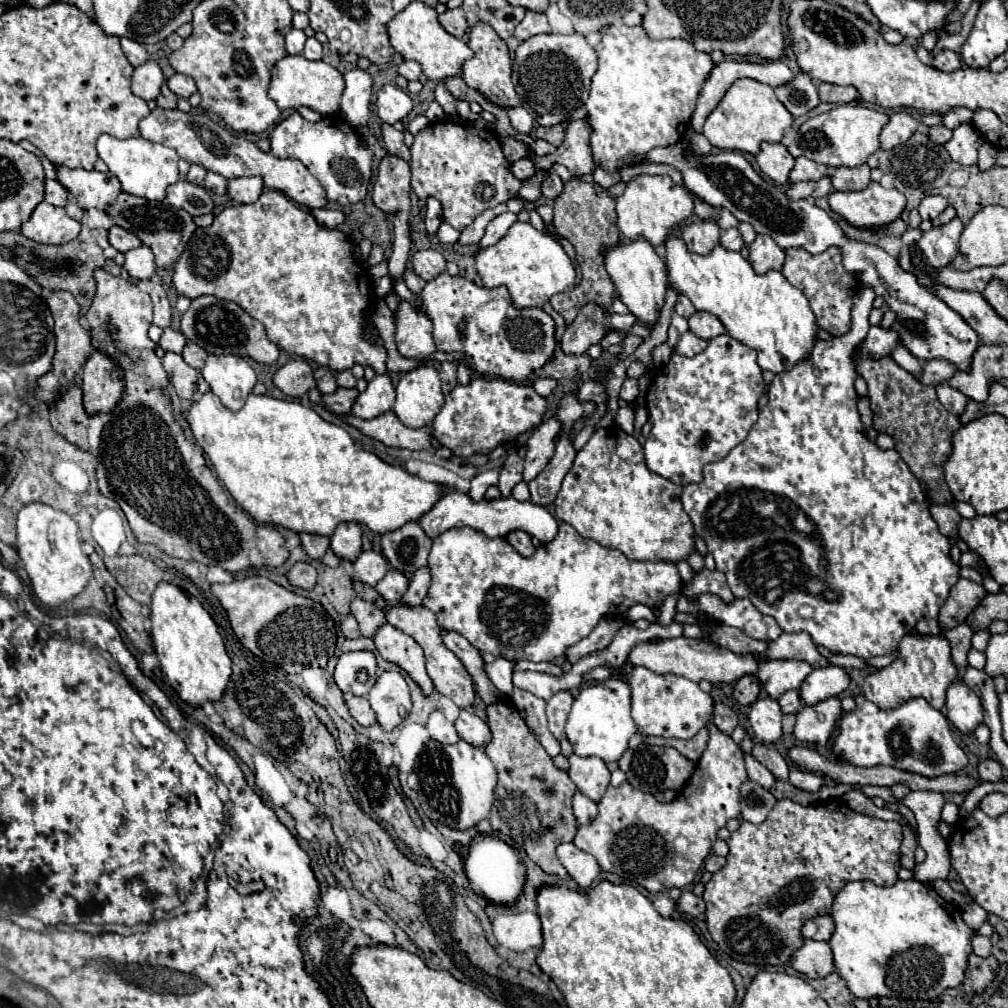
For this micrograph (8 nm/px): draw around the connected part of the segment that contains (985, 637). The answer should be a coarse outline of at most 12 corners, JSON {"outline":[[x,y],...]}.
{"outline":[[980,629],[974,633],[972,647],[984,651],[990,641],[990,631]]}

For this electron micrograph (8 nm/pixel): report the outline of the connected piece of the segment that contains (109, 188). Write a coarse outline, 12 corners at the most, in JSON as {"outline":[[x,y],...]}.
{"outline":[[60,167],[82,209],[106,211],[122,193],[112,173]]}

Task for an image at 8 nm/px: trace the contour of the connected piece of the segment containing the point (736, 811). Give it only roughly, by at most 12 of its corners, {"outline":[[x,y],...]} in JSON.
{"outline":[[714,721],[686,797],[610,785],[574,845],[650,893],[694,881],[748,779]]}

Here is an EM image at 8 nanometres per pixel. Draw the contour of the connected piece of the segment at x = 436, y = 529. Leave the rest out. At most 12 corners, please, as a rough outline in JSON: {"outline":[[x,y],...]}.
{"outline":[[456,487],[418,523],[428,537],[462,527],[552,541],[558,521],[514,497],[472,501]]}

